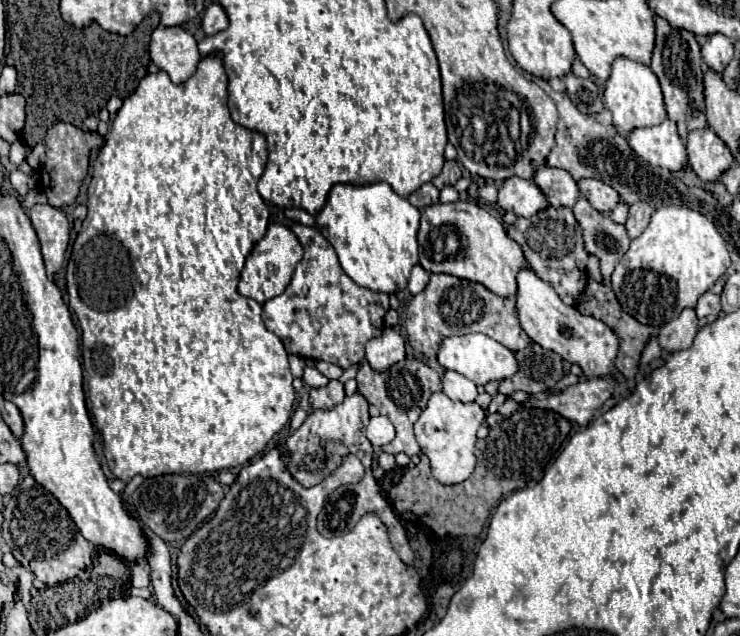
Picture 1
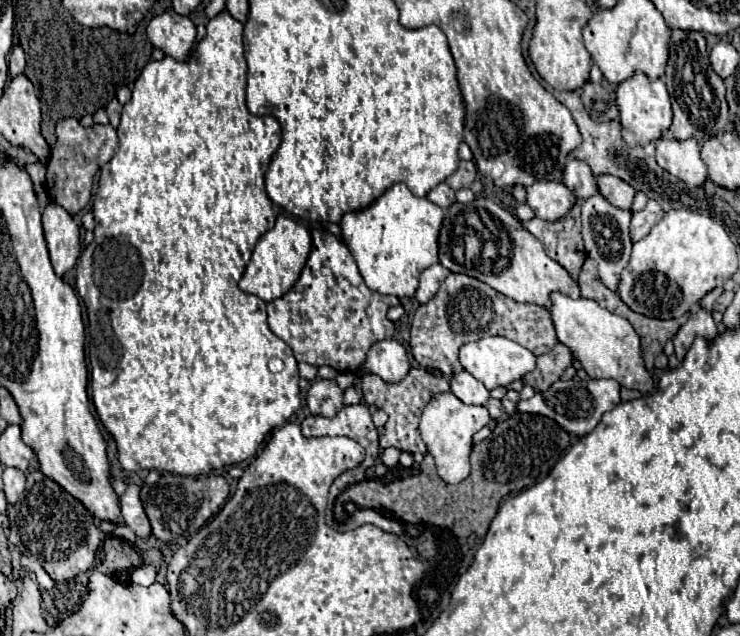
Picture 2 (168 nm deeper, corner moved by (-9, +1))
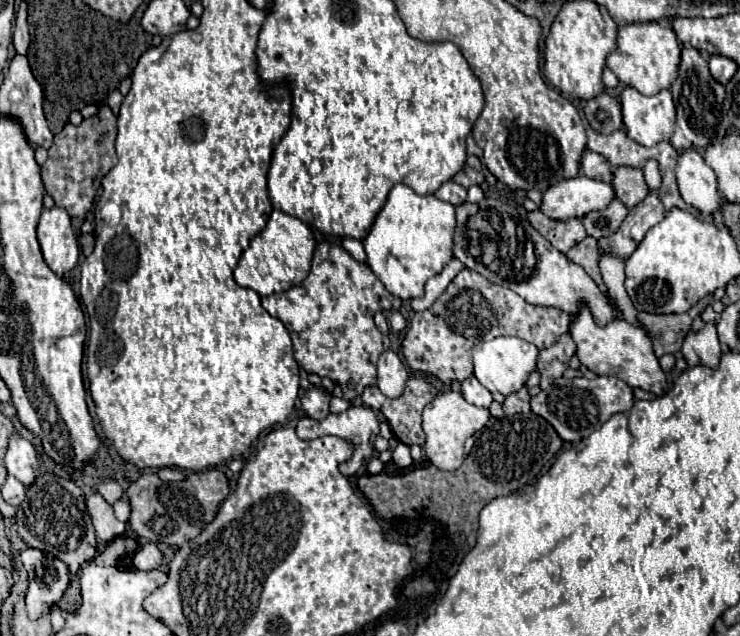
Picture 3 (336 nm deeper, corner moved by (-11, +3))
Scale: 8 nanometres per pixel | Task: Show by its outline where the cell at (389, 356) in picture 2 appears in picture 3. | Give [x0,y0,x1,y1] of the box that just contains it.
[377,351,409,399]

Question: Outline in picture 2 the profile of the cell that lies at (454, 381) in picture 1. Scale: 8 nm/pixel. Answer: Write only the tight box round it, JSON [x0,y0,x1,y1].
[451,371,489,405]

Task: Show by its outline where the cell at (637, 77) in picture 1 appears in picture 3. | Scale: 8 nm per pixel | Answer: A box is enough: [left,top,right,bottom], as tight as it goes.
[621,87,675,147]

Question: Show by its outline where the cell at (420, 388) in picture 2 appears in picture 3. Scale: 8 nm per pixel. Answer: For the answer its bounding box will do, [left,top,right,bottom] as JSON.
[361,377,437,445]

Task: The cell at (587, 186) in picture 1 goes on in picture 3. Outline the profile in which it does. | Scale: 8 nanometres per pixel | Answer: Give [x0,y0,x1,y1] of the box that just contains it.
[613,167,649,207]

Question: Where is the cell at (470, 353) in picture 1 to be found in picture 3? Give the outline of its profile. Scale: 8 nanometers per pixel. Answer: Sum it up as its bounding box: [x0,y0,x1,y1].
[473,337,539,395]

